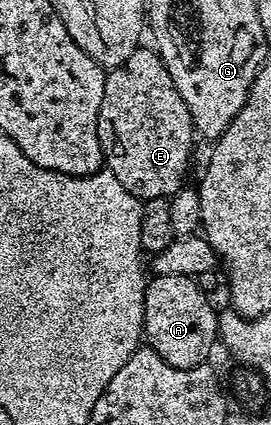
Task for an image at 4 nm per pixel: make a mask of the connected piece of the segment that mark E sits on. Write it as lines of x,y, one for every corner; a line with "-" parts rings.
140,48
133,52
133,56
129,56
129,60
125,60
120,66
112,66
106,71
107,79
105,80
105,96
101,96
101,112
97,112
97,140
101,144
101,152
106,169
113,172
113,176
117,176
117,180
121,180
121,185
129,192
133,192
133,196
137,196
141,200
148,198
166,198
170,199
171,195
178,192
182,186
188,181
187,165
191,162
191,149
195,146
195,138
197,139
197,131
193,120
189,116
189,108
185,104
185,100
181,100
181,92
177,92
177,88
173,84
173,76
169,76
167,65
159,59
158,53
154,49

